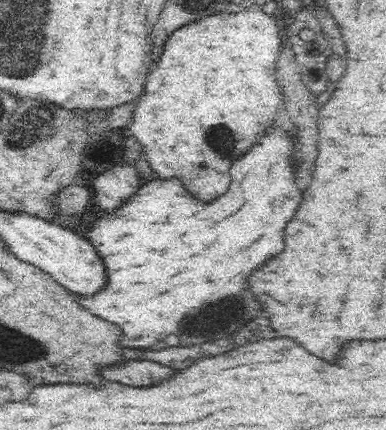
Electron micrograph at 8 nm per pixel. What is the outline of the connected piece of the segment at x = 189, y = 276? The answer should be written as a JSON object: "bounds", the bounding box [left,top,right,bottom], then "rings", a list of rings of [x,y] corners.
{"bounds":[75,130,301,350],"rings":[[[271,130],[245,158],[241,158],[241,162],[237,162],[237,166],[233,166],[229,192],[217,198],[213,206],[189,198],[177,180],[153,180],[141,186],[115,212],[93,216],[83,238],[99,254],[107,282],[95,294],[75,294],[75,298],[95,316],[119,326],[123,334],[119,346],[141,350],[189,346],[229,336],[257,316],[257,302],[253,302],[253,294],[245,290],[245,274],[281,250],[285,224],[293,218],[293,210],[297,210],[297,202],[301,200],[289,166],[293,148],[289,138],[279,132],[281,130]]]}

